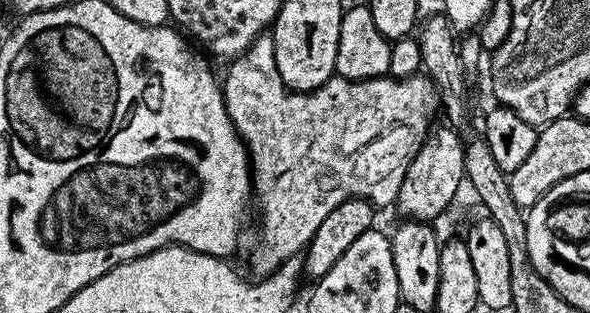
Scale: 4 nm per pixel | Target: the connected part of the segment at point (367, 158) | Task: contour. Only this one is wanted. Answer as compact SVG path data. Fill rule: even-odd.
M264 32L253 40L253 44L245 53L237 58L230 59L227 70L227 79L222 79L221 89L225 108L231 117L231 123L235 125L235 130L242 138L244 146L247 148L247 157L251 167L253 179L253 198L259 201L259 239L255 242L255 247L251 250L247 262L251 265L252 275L266 276L276 273L285 260L296 257L311 241L312 236L321 228L321 220L329 216L343 202L348 202L351 198L366 198L372 206L382 208L396 201L399 196L399 186L403 183L405 167L409 159L416 154L423 145L424 138L429 133L427 121L434 116L435 110L440 109L441 101L439 92L435 89L434 83L422 72L410 75L407 78L395 78L384 76L382 78L362 78L360 82L354 82L352 78L340 78L333 76L325 84L321 84L316 90L310 92L300 92L291 90L281 80L281 72L277 72L277 56L275 55L275 39L270 33Z

